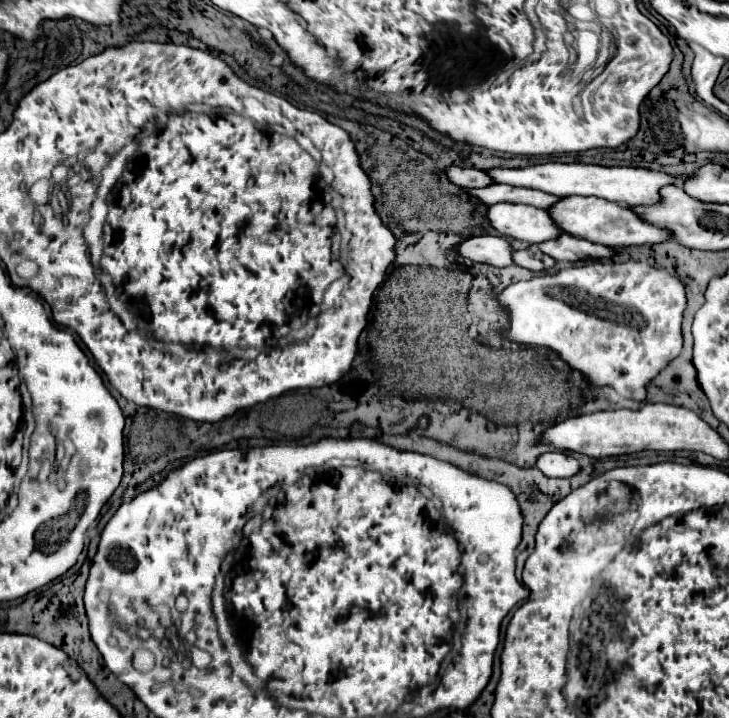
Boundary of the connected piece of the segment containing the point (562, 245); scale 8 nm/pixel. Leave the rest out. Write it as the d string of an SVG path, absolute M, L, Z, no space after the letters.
M569 234L559 236L557 240L549 240L545 244L539 244L539 250L555 260L567 260L567 262L579 262L579 260L603 260L613 258L617 250L609 246L601 246L583 238L575 238Z

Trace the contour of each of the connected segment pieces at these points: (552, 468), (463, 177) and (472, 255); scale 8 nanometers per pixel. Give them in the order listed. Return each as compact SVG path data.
M559 450L541 454L535 466L549 478L569 478L579 472L579 462L571 454Z
M451 166L451 168L445 168L445 172L455 184L459 184L463 188L487 188L493 184L491 176L483 170L473 170L473 168L465 170L465 168Z
M475 236L461 244L461 254L473 262L507 268L513 264L515 248L503 236Z

